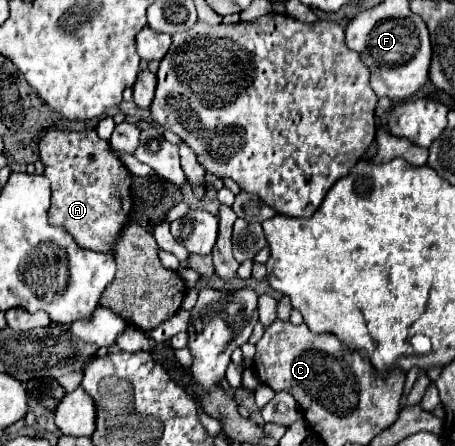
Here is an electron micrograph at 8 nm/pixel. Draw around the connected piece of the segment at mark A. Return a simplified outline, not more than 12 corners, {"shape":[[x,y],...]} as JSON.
{"shape":[[48,130],[48,222],[114,254],[132,176],[96,130]]}

